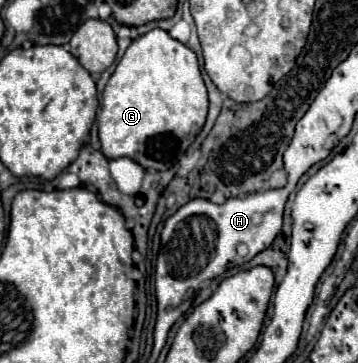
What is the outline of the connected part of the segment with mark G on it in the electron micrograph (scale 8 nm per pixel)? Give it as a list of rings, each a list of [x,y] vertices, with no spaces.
[[[153,29],[137,37],[125,51],[115,73],[107,81],[96,115],[100,151],[107,159],[129,157],[145,169],[171,169],[199,135],[207,117],[207,89],[201,79],[195,53],[169,37],[163,29]]]

